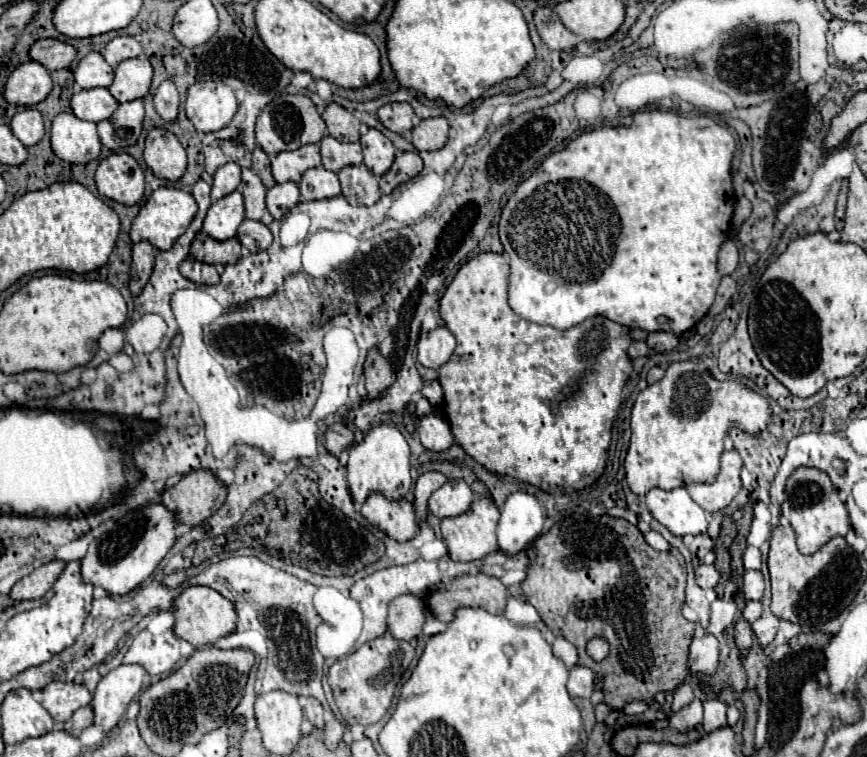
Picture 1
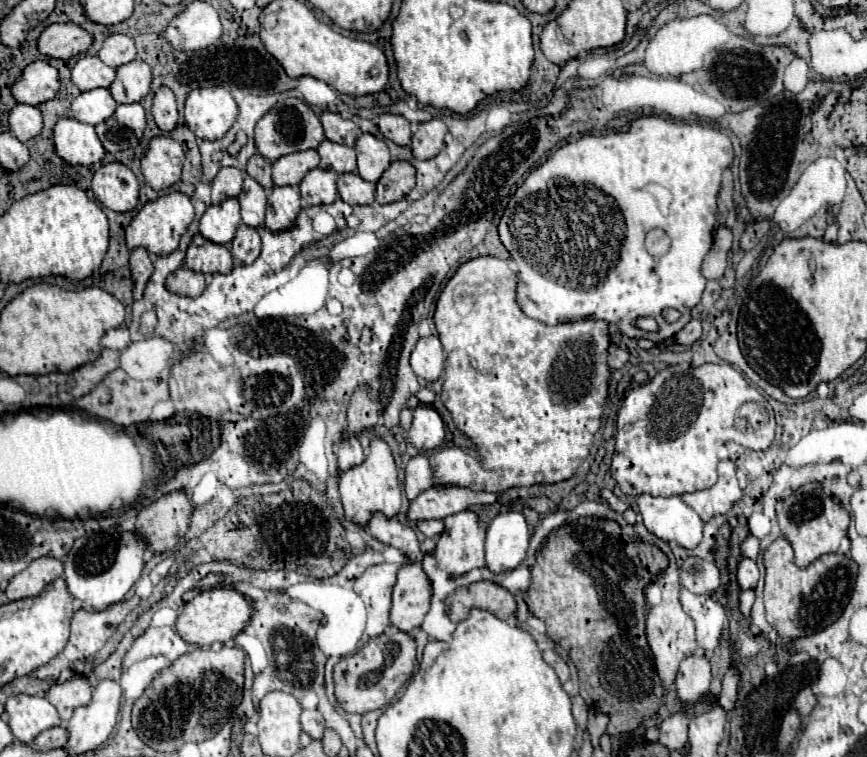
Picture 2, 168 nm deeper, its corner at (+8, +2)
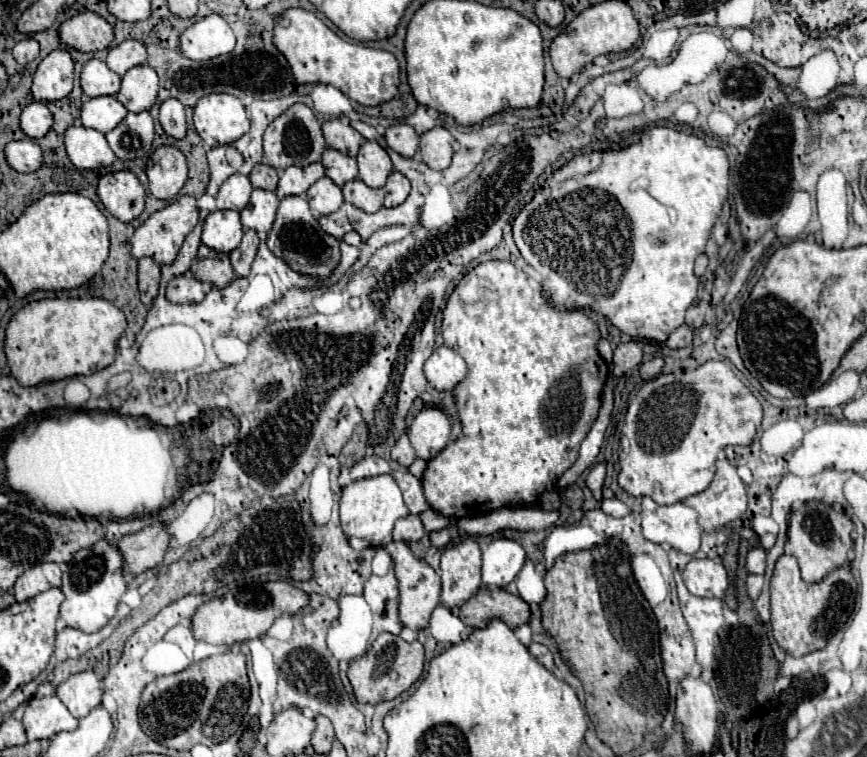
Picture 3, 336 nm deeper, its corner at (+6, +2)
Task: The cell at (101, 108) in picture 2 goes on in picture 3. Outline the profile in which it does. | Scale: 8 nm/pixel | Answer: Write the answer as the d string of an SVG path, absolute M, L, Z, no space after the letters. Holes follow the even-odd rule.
M100 96L100 98L90 98L82 106L82 124L86 128L98 130L102 134L114 130L122 118L126 118L128 110L114 98L114 96Z

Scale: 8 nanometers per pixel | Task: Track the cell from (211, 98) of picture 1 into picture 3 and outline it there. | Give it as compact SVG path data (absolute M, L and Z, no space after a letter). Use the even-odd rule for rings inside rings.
M210 94L194 108L194 126L202 140L214 148L236 142L250 130L246 108L232 94Z

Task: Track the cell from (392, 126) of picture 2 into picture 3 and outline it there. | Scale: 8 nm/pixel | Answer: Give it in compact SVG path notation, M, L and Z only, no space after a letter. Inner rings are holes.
M396 124L386 130L386 144L404 158L412 158L418 154L420 136L408 124Z

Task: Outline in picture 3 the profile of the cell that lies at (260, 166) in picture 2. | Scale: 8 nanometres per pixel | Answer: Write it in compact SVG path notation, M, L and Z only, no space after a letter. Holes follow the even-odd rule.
M258 164L258 166L254 166L254 170L250 174L250 182L252 182L254 188L276 190L276 186L278 186L278 172L272 166Z

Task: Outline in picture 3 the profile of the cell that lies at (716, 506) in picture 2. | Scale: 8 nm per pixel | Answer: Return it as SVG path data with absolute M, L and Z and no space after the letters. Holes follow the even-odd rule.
M726 458L716 460L716 474L710 486L684 500L686 506L698 512L698 524L706 532L728 526L746 512L746 484L738 478L736 466Z

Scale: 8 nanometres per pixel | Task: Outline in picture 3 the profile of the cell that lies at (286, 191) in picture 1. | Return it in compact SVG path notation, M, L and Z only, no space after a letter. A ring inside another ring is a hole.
M286 196L280 200L276 222L268 234L268 250L282 258L294 272L316 276L318 280L326 280L340 264L340 248L334 236L326 236L320 228L318 220L312 216L310 206L304 196Z

